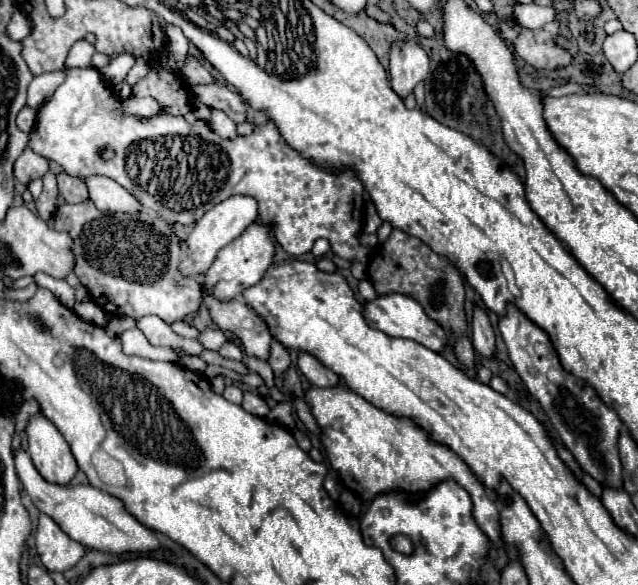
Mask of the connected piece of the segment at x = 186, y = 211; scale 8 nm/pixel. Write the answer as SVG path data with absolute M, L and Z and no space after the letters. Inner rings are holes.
M95 67L67 69L67 79L55 89L51 99L37 113L37 127L29 135L29 147L39 155L59 163L71 177L87 179L91 175L105 175L115 179L129 193L133 193L145 207L153 209L169 223L191 225L199 221L205 215L205 211L209 211L215 203L221 203L223 199L235 193L245 193L257 199L259 219L271 225L275 239L289 255L309 253L319 237L329 239L335 255L349 261L359 261L363 265L367 265L367 257L373 251L371 247L363 247L359 243L363 185L357 179L357 175L351 169L335 169L335 171L321 169L315 161L305 159L299 151L291 149L285 143L277 125L271 119L267 119L261 125L261 129L255 129L249 137L237 135L237 139L223 139L203 119L187 123L185 117L181 115L175 117L169 113L159 113L149 119L133 117L125 115L123 101L117 97L115 89L103 81L103 77ZM227 147L237 147L235 155L239 157L231 159L231 149ZM103 149L115 151L115 157L103 159L99 153Z

